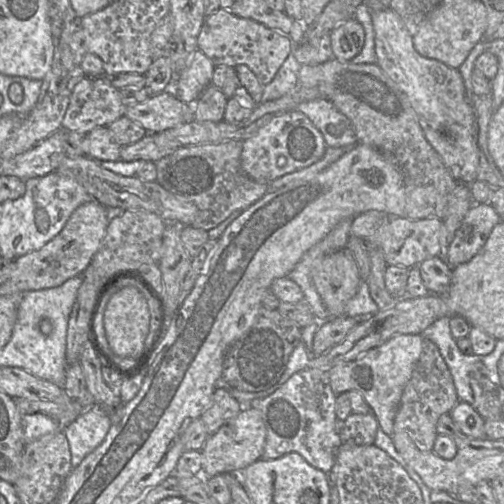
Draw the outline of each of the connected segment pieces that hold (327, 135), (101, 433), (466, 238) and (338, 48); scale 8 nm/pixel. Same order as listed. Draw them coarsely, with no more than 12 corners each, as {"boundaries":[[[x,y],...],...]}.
{"boundaries":[[[327,98],[301,103],[328,147],[352,147],[350,121]],[[91,406],[63,431],[73,467],[105,439],[110,413]],[[472,205],[448,244],[453,267],[470,261],[501,221]],[[354,17],[329,33],[333,58],[350,61],[365,43]]]}

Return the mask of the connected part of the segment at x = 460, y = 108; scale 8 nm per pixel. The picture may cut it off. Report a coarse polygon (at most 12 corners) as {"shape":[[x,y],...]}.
{"shape":[[372,11],[375,63],[407,95],[453,177],[479,167],[458,68],[419,54],[400,16]]}

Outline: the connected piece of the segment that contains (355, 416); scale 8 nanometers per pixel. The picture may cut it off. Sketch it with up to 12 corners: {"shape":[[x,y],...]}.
{"shape":[[371,413],[342,422],[344,444],[373,445],[379,430]]}

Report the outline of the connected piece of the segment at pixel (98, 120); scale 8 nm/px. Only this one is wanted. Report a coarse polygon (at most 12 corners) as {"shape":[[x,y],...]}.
{"shape":[[107,77],[73,87],[62,127],[89,133],[126,114]]}

